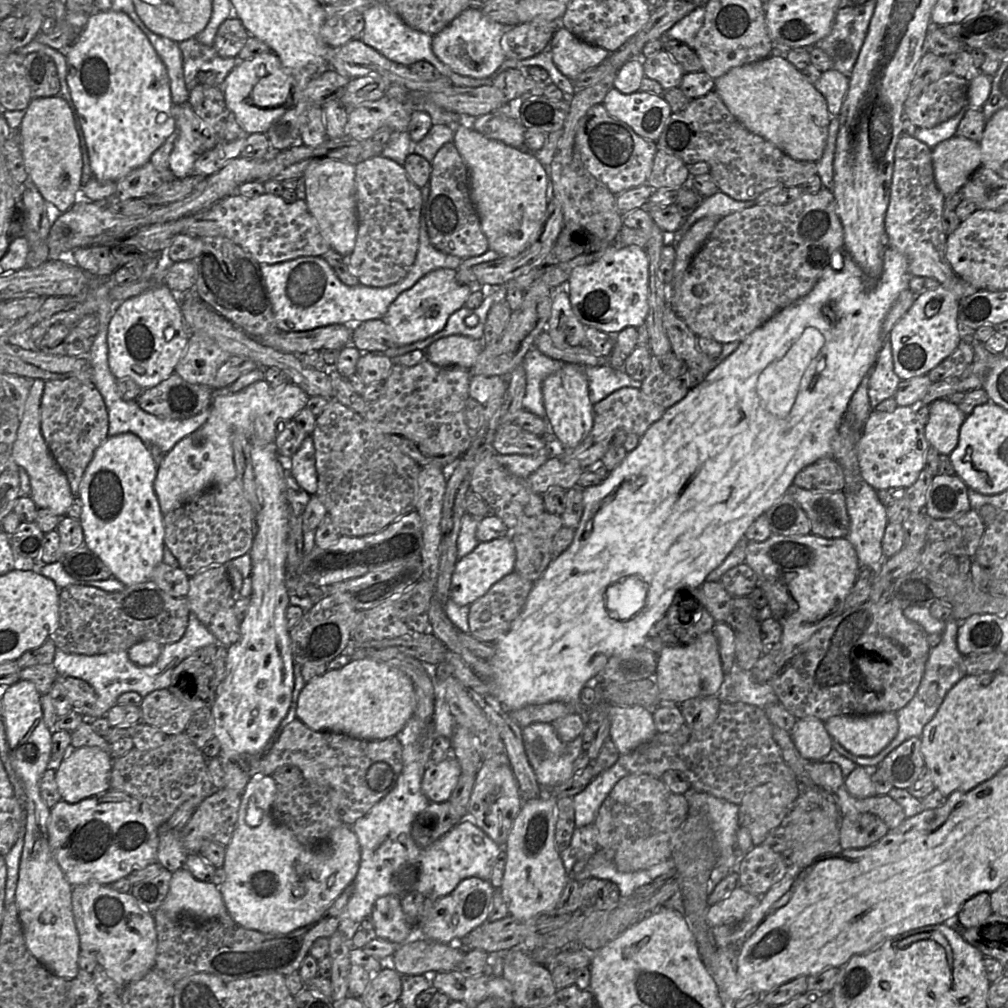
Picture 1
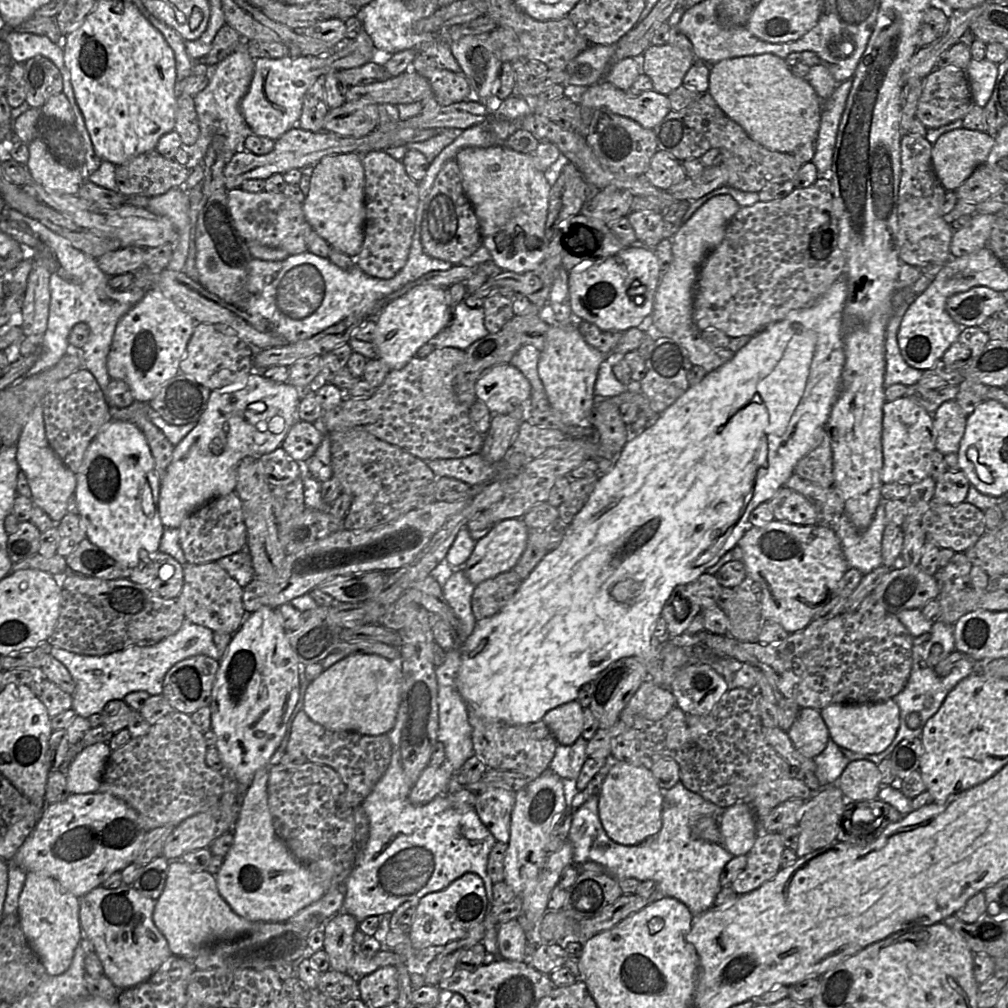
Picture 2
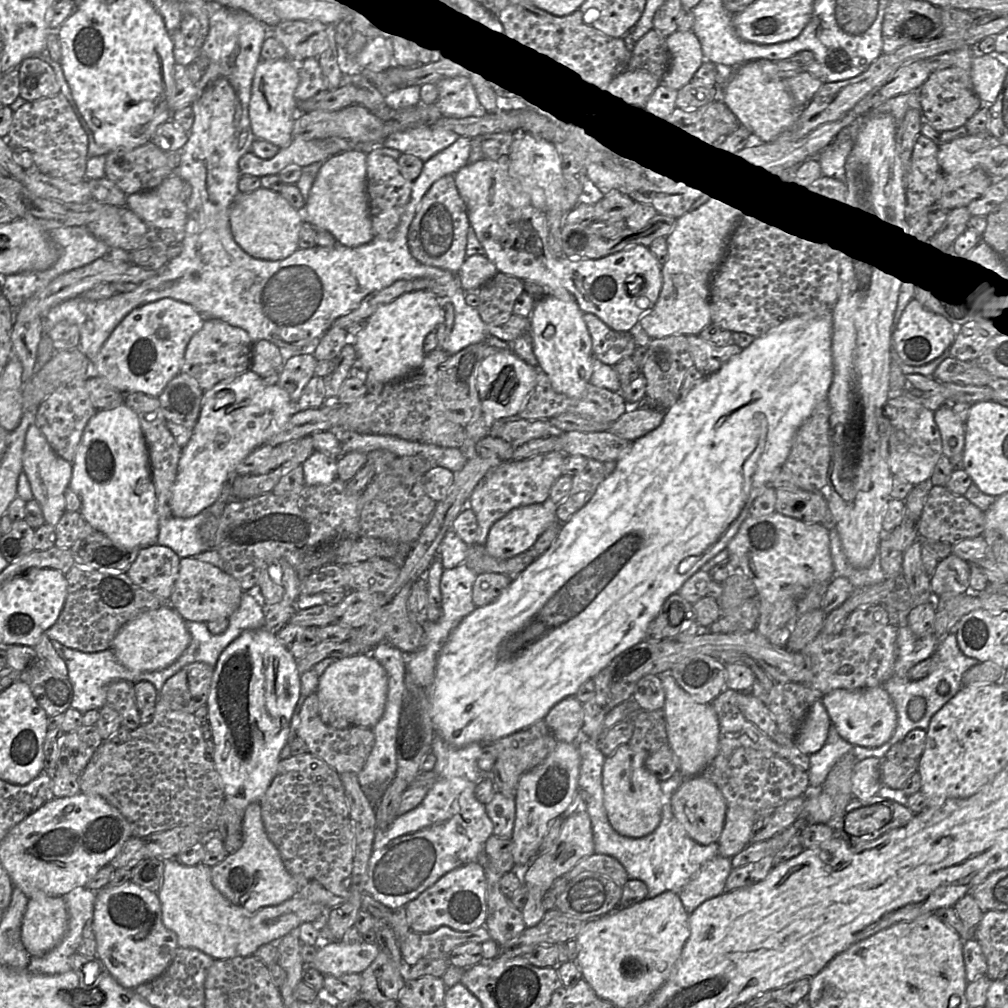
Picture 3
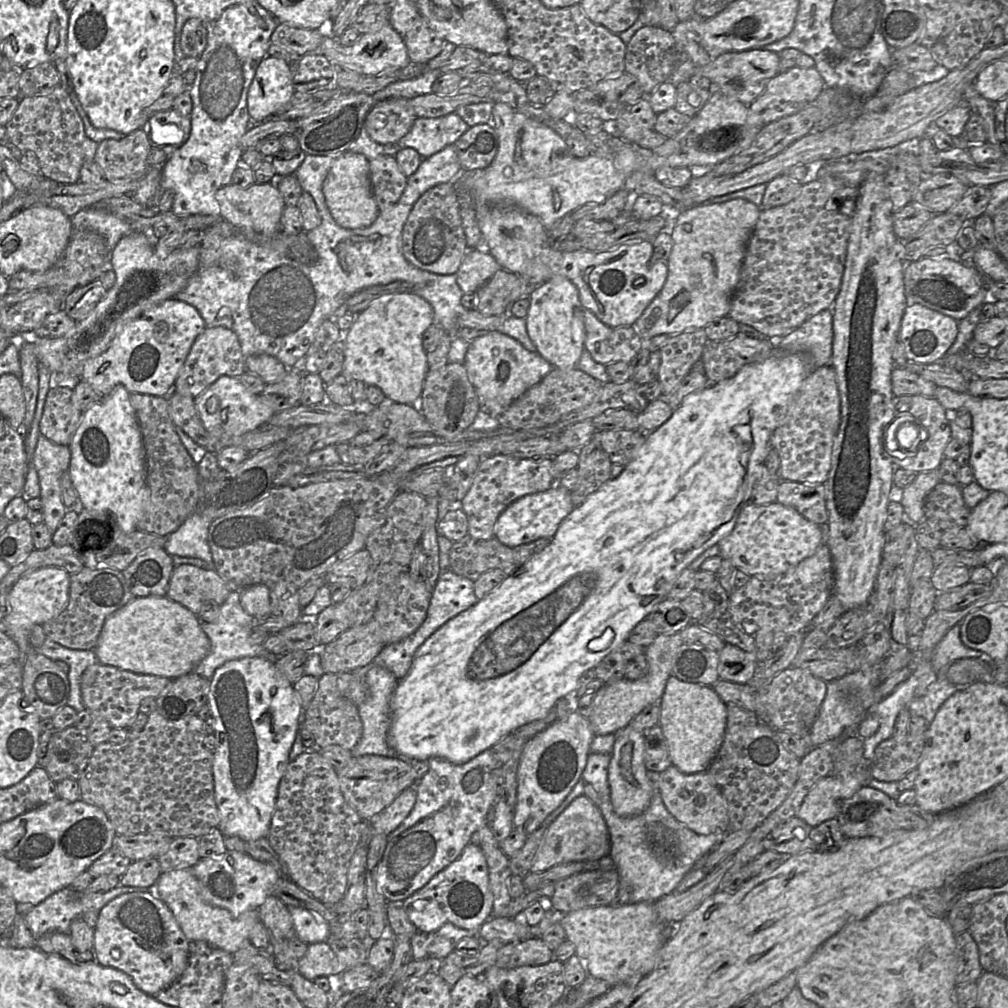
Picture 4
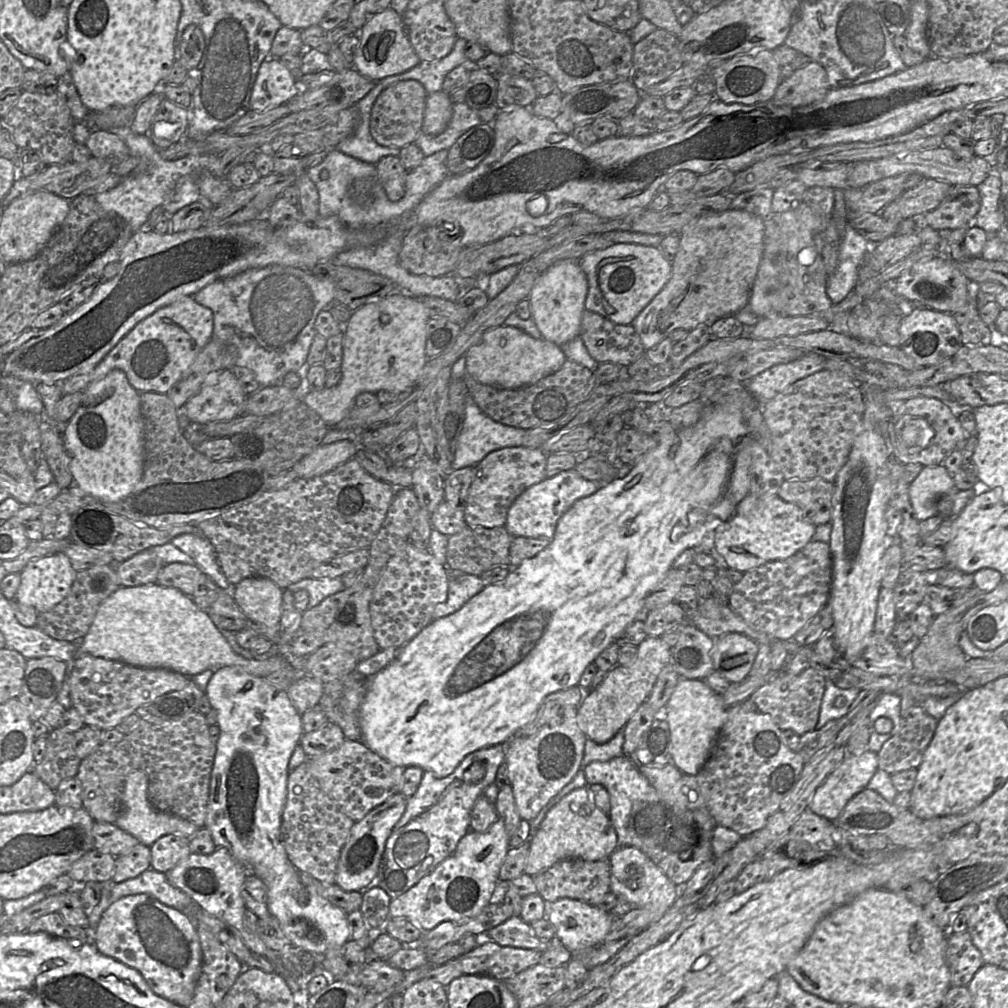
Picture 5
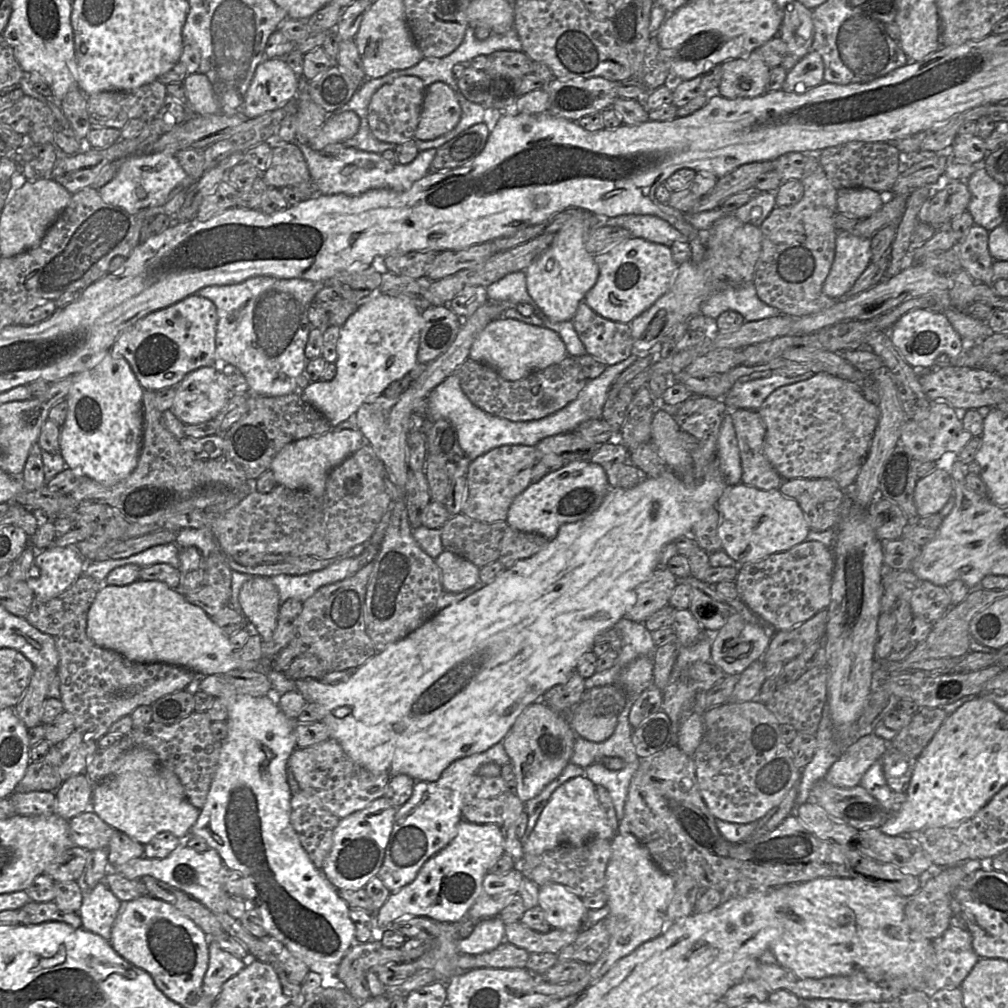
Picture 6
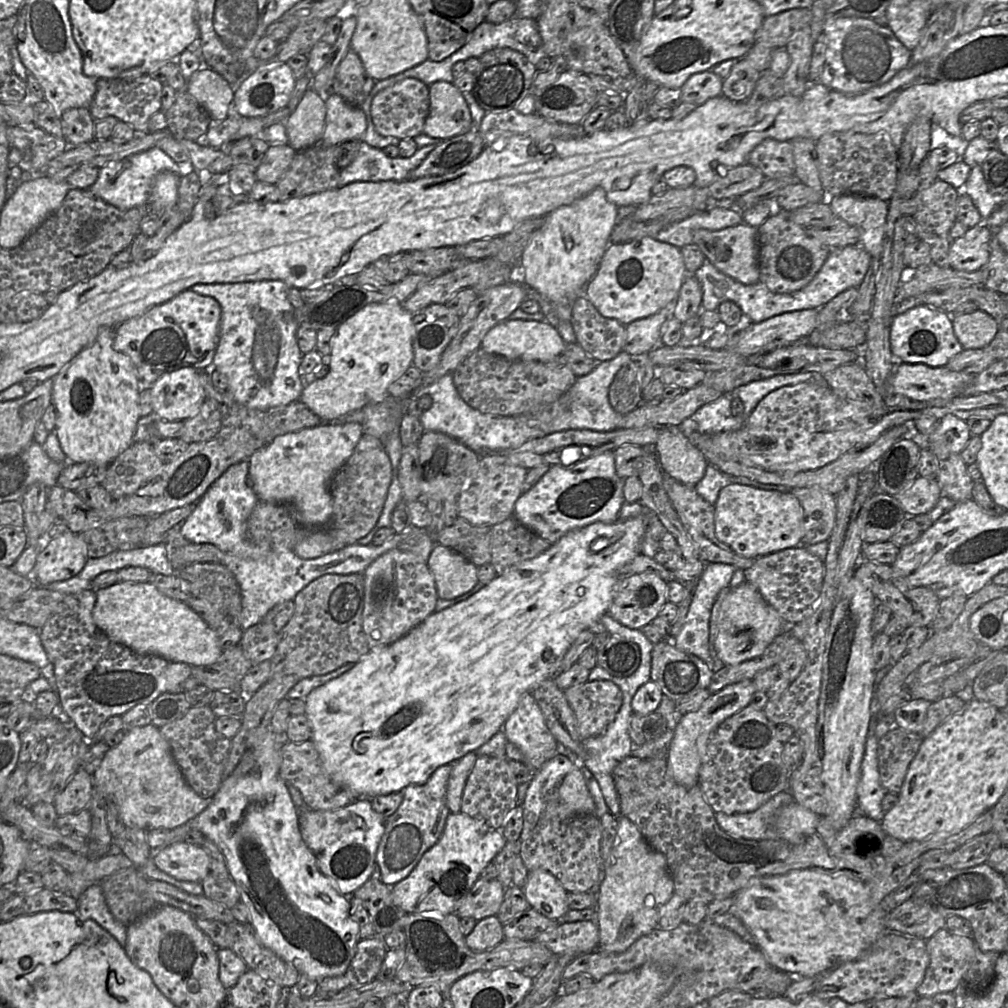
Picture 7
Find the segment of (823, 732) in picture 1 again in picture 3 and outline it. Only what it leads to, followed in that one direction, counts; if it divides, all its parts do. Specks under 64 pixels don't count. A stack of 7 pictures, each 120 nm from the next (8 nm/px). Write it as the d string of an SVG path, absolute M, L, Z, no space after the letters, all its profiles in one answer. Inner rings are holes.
M815 701L795 737L795 745L808 755L818 752L826 743L831 723L823 702Z

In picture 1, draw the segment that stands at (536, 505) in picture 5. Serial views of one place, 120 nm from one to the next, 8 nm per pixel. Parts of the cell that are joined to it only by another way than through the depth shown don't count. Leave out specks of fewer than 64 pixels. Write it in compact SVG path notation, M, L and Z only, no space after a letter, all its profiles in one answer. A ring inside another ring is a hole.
M509 535L479 542L472 552L458 559L451 578L449 598L460 606L470 606L496 582L515 570L515 560L515 546Z

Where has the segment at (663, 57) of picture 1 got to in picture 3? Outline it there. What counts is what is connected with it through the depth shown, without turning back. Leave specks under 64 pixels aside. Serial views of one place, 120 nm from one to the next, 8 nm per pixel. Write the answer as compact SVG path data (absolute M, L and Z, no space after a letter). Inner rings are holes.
M676 30L665 38L665 45L669 53L669 66L660 84L677 91L690 82L706 60L699 40L691 30Z

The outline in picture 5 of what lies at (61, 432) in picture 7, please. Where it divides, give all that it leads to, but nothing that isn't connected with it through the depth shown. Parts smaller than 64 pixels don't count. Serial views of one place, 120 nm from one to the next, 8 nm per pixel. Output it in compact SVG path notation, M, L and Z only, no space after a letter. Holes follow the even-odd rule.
M122 370L110 371L84 390L82 404L66 423L63 440L69 456L69 468L74 484L83 491L100 502L107 503L121 501L134 490L144 471L145 423L141 411L140 393L131 386ZM108 388L113 388L113 393L102 400L102 395Z

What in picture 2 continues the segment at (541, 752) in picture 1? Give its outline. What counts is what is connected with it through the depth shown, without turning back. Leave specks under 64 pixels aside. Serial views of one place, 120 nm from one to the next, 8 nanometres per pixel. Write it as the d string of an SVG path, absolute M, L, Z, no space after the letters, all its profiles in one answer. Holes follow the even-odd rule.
M581 736L572 745L564 746L559 743L556 745L549 771L562 780L576 781L587 758L586 747L588 742Z

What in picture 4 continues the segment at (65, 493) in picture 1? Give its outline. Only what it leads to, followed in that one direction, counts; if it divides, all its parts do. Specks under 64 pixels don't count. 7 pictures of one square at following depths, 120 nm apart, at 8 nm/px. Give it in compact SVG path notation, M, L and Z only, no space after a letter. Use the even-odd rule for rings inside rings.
M40 435L31 465L37 470L40 498L43 503L44 523L51 533L57 529L67 508L62 501L60 480L70 465L69 446L56 444Z

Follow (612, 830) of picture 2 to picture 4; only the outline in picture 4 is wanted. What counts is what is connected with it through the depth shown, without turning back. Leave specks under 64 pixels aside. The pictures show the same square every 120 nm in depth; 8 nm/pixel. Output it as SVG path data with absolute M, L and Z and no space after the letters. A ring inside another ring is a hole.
M627 725L616 734L608 767L610 799L614 812L621 817L633 817L643 813L650 805L653 788L644 763L645 736L643 732Z

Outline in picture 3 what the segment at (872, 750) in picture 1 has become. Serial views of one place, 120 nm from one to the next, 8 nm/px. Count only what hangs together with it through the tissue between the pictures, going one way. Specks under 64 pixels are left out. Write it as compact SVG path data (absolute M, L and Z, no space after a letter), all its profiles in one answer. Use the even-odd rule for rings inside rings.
M882 686L835 689L824 695L822 702L839 735L853 746L879 747L890 739L896 729L897 712L890 695Z

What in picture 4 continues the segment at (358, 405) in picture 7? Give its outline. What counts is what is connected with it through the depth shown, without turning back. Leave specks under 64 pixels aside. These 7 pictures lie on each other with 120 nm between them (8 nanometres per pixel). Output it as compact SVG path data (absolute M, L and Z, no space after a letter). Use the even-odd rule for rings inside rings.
M413 292L380 295L356 315L353 325L344 333L345 359L342 374L348 379L363 381L382 389L388 401L402 404L417 403L428 373L427 352L423 348L423 334L434 323L431 304Z

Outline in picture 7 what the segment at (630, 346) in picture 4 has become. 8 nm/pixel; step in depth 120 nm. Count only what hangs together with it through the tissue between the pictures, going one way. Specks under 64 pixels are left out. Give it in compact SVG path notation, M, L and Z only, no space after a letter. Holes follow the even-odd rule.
M586 295L574 301L571 323L577 343L596 362L611 360L623 351L626 326L602 316Z

